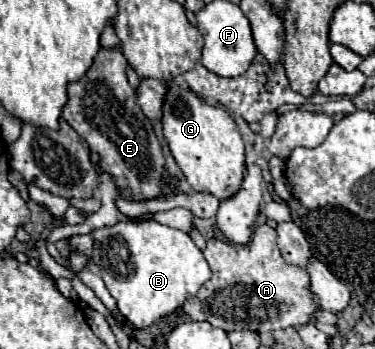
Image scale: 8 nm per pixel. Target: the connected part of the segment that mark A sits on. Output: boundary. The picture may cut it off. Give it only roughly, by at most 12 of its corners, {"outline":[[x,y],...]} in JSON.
{"outline":[[276,231],[210,239],[212,277],[178,311],[224,331],[300,327],[320,309]]}

